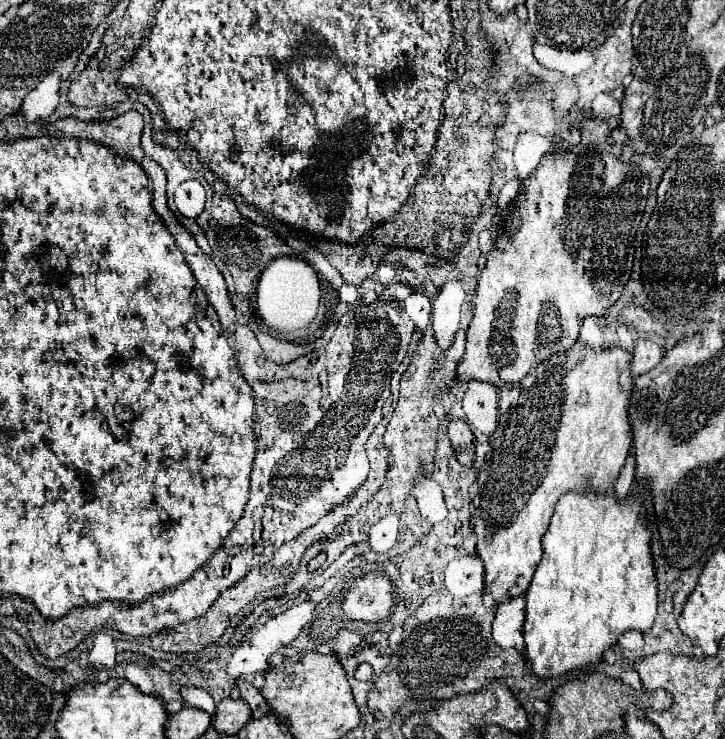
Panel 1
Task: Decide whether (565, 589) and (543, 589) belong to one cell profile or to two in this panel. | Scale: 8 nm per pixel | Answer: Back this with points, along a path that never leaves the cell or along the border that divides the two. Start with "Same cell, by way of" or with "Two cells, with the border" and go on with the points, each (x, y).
Same cell, by way of (555, 595)

